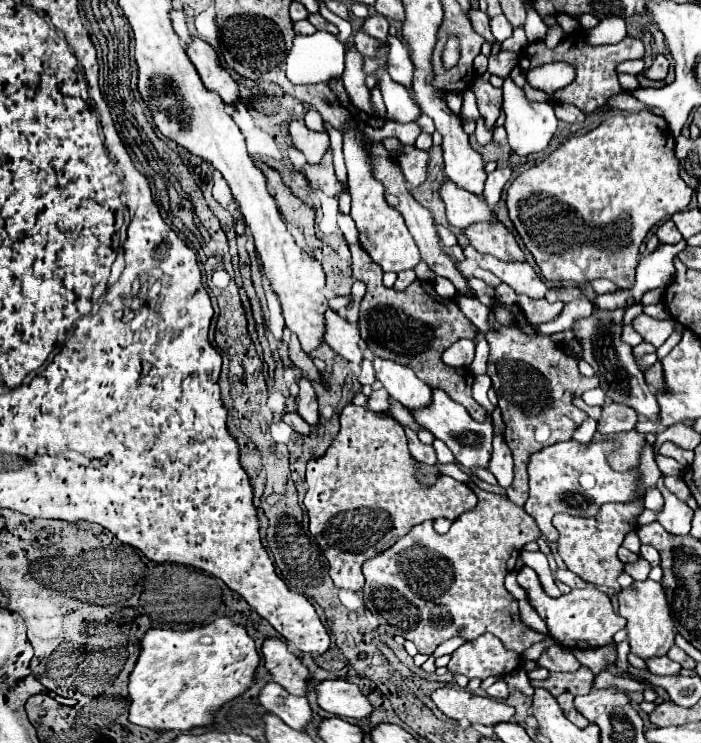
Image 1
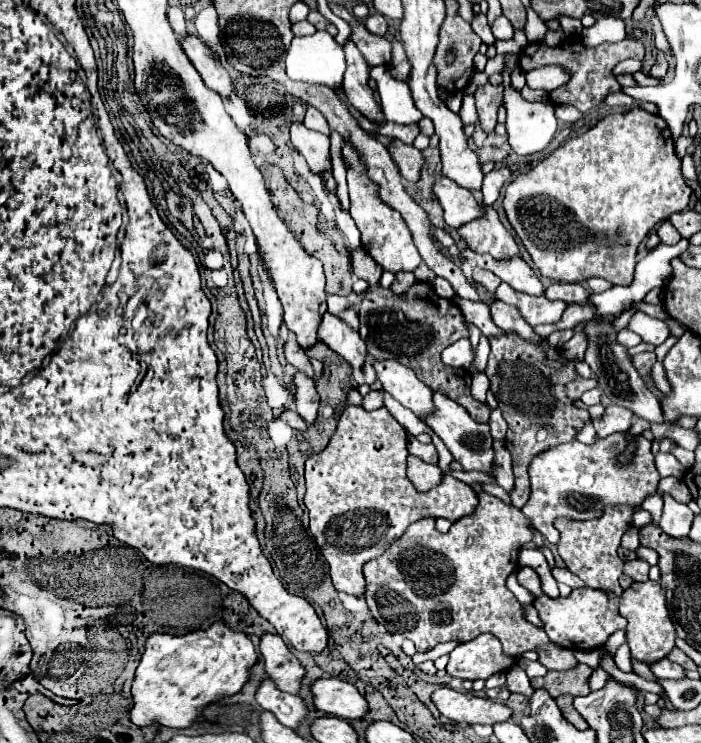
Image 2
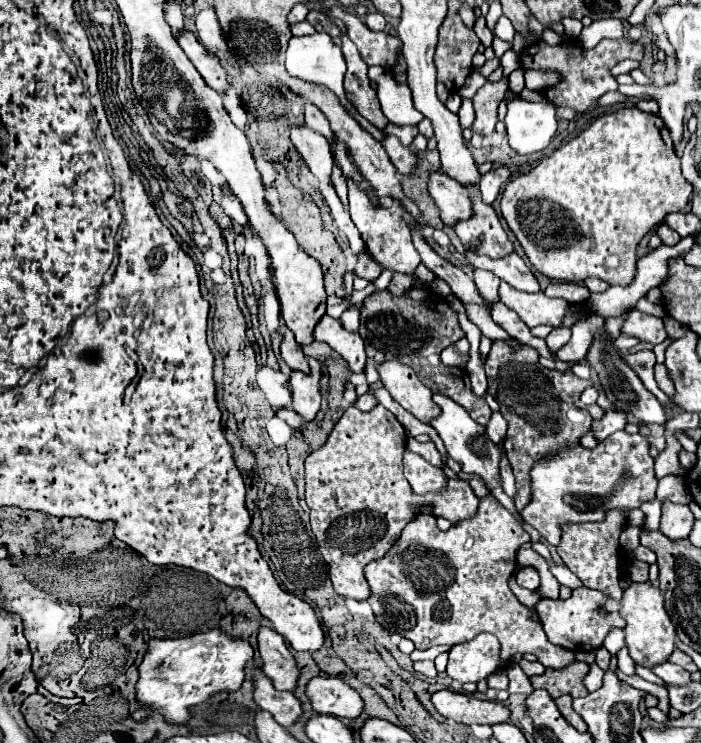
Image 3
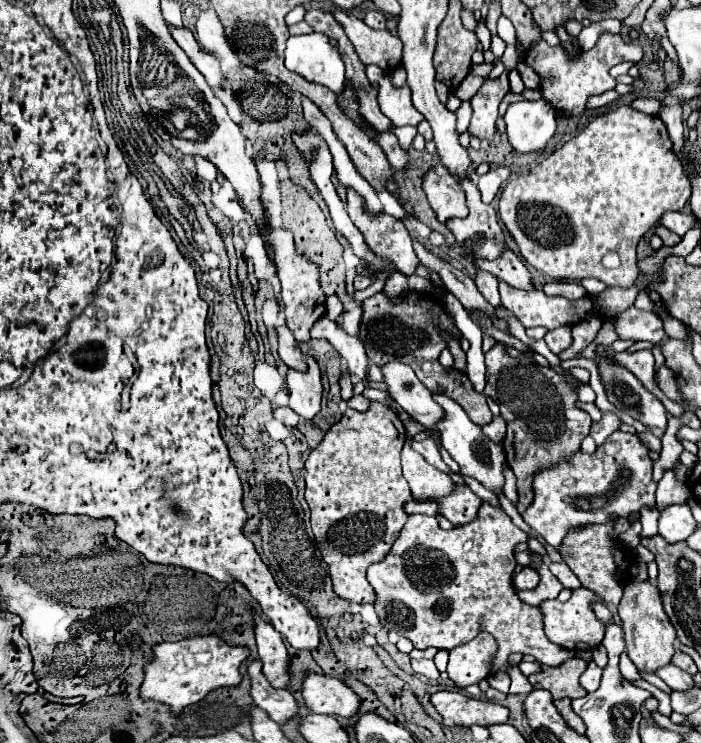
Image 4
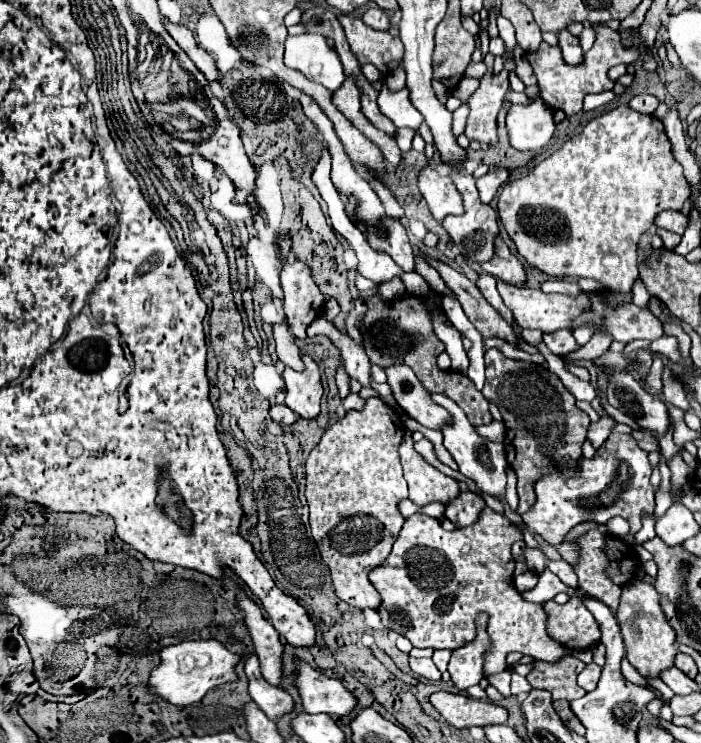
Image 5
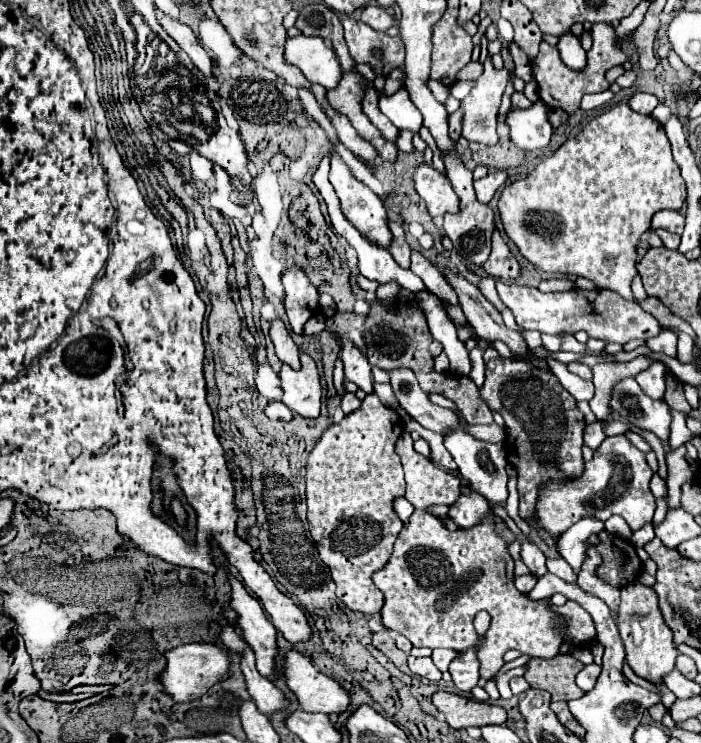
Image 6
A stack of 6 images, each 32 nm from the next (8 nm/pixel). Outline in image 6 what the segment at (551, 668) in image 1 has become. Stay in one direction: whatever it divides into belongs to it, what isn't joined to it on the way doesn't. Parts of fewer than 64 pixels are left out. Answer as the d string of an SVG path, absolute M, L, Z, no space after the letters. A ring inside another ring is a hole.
M404 430L404 434L400 436L400 442L396 444L396 452L402 460L404 474L406 474L406 500L410 500L416 506L416 510L410 516L408 524L400 530L388 564L382 570L376 570L372 574L374 586L384 594L384 606L380 610L382 624L388 630L396 630L398 634L406 636L418 648L424 646L424 648L464 650L464 648L478 644L478 634L476 634L472 622L480 610L486 610L492 616L492 622L490 622L486 638L478 650L480 674L486 680L500 672L500 668L504 666L502 656L508 650L518 650L518 652L528 654L532 658L544 658L544 660L556 658L560 654L560 644L562 644L562 638L556 630L564 626L564 620L550 614L548 600L532 602L522 592L516 590L516 586L514 586L514 560L508 552L510 540L516 540L514 532L494 512L488 512L480 520L480 524L476 524L474 528L456 530L456 532L446 530L442 520L428 514L426 508L432 504L452 504L458 498L458 478L442 472L430 460L426 460L422 454L418 454L412 448L412 438L410 438L408 430Z

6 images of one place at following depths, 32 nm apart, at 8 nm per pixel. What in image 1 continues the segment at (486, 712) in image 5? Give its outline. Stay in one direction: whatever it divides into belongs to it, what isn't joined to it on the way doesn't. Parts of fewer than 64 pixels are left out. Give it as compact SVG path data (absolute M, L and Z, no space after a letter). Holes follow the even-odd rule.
M448 686L432 692L432 702L448 718L454 718L454 720L466 718L472 724L482 722L486 726L494 726L514 716L514 708L502 700L478 696L468 690L458 690L458 688L448 688Z

